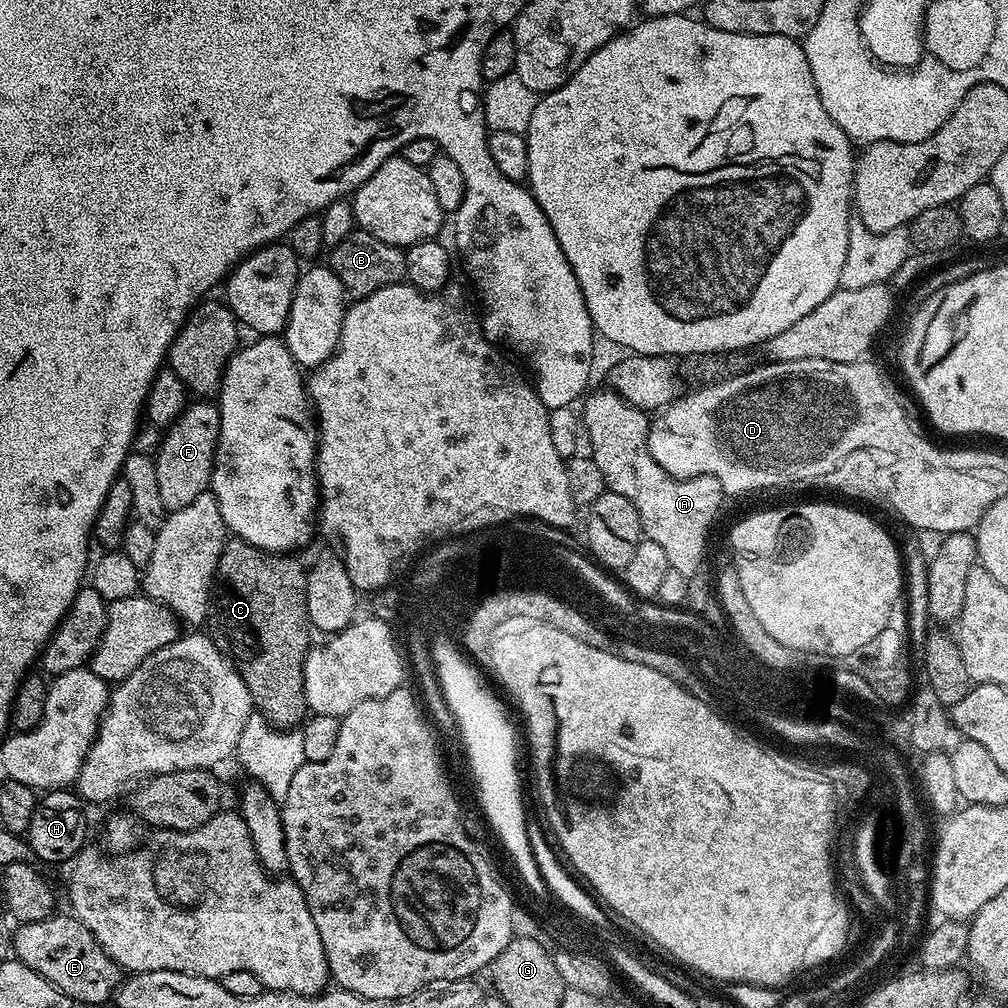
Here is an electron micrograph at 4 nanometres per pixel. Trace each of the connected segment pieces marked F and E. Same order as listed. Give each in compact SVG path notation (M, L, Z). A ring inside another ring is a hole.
M200 398L195 402L189 403L184 413L163 429L160 449L154 452L162 505L168 512L190 506L198 494L209 491L212 483L212 467L220 433L220 409L208 398Z
M53 914L44 920L20 924L12 936L15 959L20 960L34 974L46 978L62 994L66 994L77 1005L104 1004L113 999L116 987L122 979L122 969L102 950L102 946L90 934L86 926L71 914Z

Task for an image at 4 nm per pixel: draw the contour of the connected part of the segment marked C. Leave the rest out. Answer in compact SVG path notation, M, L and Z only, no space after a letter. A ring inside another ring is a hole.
M239 538L229 539L216 567L206 621L207 635L211 636L221 654L231 660L242 682L246 682L255 711L263 715L272 727L289 730L303 725L309 715L304 689L304 663L310 647L306 606L308 574L305 565L300 565L296 558L292 554L267 552Z

